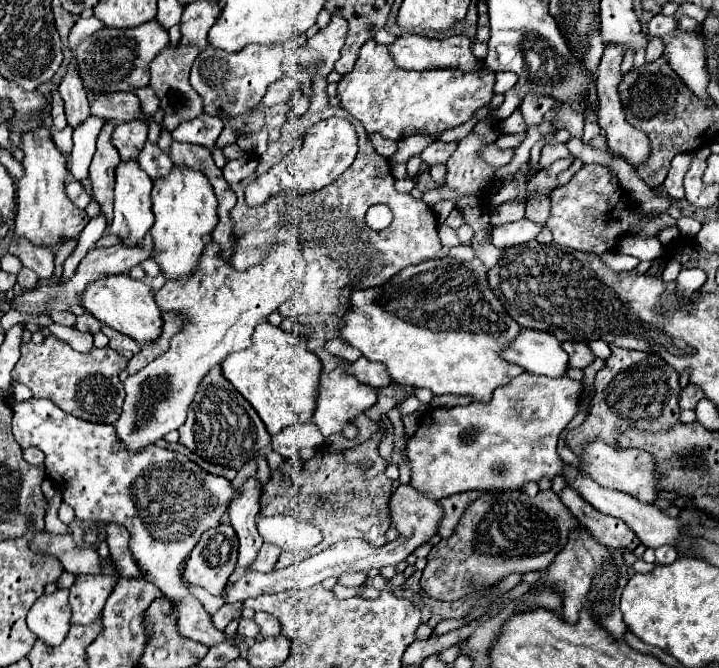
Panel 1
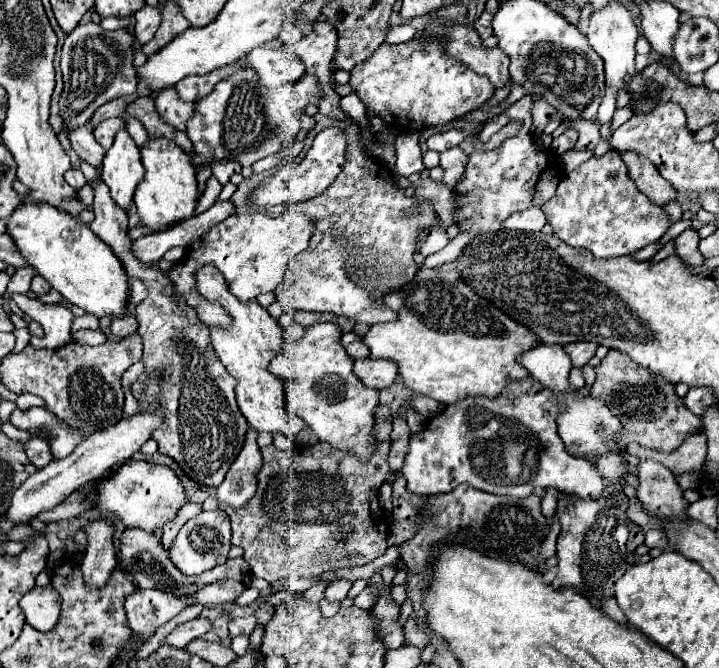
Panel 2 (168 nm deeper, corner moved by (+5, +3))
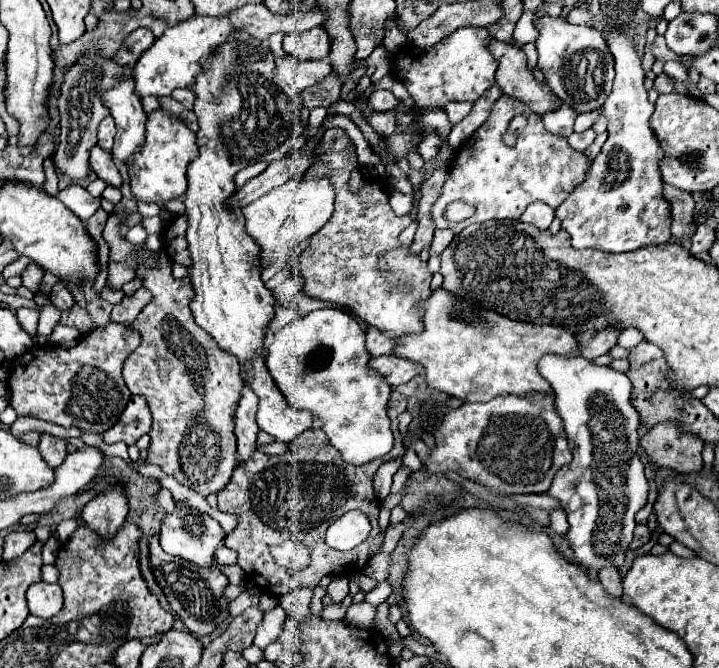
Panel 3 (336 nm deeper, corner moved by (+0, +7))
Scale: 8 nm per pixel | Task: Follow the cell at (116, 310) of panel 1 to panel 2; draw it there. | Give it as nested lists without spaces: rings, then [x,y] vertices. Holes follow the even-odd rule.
[[[26,202],[6,220],[6,232],[14,240],[26,262],[50,282],[70,304],[102,318],[124,316],[128,296],[128,276],[114,252],[92,234],[90,226],[48,202]]]

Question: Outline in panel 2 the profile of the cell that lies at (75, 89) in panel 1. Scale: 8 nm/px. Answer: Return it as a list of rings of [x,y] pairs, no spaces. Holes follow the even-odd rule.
[[[76,128],[76,130],[70,130],[68,132],[70,136],[70,142],[72,142],[72,148],[76,150],[76,154],[88,162],[90,166],[94,168],[100,168],[100,162],[104,158],[104,148],[98,146],[98,142],[94,140],[92,136],[92,130],[90,128]]]

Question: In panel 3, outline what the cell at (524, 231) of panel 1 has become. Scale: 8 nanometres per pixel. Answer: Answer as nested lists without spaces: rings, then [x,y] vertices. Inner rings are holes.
[[[541,202],[529,204],[529,206],[525,208],[525,212],[521,214],[521,222],[533,224],[533,226],[537,226],[537,228],[541,228],[541,230],[547,230],[549,224],[553,222],[553,218],[555,218],[553,208],[545,206],[545,204],[541,204]]]

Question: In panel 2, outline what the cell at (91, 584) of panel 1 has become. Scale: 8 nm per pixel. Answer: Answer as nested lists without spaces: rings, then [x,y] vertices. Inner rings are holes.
[[[94,520],[84,526],[84,532],[88,536],[88,546],[80,570],[90,588],[102,588],[118,564],[112,542],[114,524],[108,520]]]

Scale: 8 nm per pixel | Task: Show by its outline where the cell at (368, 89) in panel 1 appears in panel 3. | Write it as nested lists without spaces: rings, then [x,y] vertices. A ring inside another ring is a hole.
[[[461,28],[437,42],[431,48],[417,48],[407,44],[405,50],[397,56],[393,76],[407,88],[413,98],[413,108],[445,108],[449,102],[475,102],[485,90],[495,84],[497,62],[487,52],[489,32],[485,28]]]

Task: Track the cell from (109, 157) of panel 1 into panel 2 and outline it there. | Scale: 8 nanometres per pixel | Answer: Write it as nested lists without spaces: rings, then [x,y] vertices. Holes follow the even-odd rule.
[[[94,182],[90,186],[94,188],[92,208],[96,214],[94,222],[90,224],[92,232],[112,248],[124,270],[128,270],[128,276],[142,280],[148,288],[148,296],[134,308],[134,316],[140,322],[138,334],[142,336],[144,344],[144,372],[130,386],[130,392],[138,402],[144,402],[144,378],[148,378],[152,370],[160,370],[160,366],[168,370],[168,374],[164,374],[164,390],[160,392],[164,426],[152,432],[152,440],[158,442],[158,452],[176,460],[188,478],[198,482],[202,488],[218,488],[228,468],[236,460],[248,430],[246,418],[240,414],[234,398],[236,382],[212,350],[208,328],[204,328],[196,310],[172,290],[172,282],[168,282],[164,272],[152,264],[140,262],[132,254],[132,240],[128,238],[128,214],[120,210],[116,202],[112,202],[108,186],[104,186],[104,182]]]

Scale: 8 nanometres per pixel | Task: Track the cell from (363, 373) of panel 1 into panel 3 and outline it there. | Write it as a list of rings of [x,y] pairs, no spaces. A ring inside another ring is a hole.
[[[379,356],[379,358],[371,358],[369,366],[375,368],[389,386],[399,386],[409,382],[411,378],[415,378],[417,374],[421,374],[421,366],[417,366],[415,362],[407,360],[407,358],[399,358],[399,356]]]

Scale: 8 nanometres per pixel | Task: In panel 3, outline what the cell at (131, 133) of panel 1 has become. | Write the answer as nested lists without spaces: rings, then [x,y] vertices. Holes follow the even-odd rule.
[[[111,116],[103,118],[99,124],[99,132],[97,132],[97,144],[103,146],[103,150],[111,150],[113,146],[113,136],[115,136],[115,122]]]

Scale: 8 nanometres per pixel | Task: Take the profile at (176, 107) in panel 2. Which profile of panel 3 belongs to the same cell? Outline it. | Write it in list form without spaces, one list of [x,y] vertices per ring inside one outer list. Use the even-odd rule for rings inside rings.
[[[177,88],[171,94],[173,100],[177,100],[179,104],[183,104],[187,110],[193,110],[193,102],[195,102],[195,92],[191,88]]]

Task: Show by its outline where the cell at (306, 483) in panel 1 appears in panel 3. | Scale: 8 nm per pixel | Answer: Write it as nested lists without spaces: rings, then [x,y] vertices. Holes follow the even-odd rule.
[[[391,392],[391,398],[389,398],[389,420],[391,420],[391,430],[395,434],[395,446],[393,450],[379,458],[379,460],[373,460],[365,466],[349,466],[345,462],[341,462],[341,456],[337,454],[337,450],[333,450],[333,446],[329,446],[329,440],[325,438],[325,432],[323,430],[305,430],[303,434],[299,434],[291,444],[289,444],[289,450],[283,454],[283,456],[269,456],[269,454],[263,454],[263,452],[255,452],[253,458],[247,462],[247,464],[241,464],[235,468],[229,484],[221,490],[221,494],[217,496],[219,500],[219,510],[221,512],[227,512],[227,514],[235,514],[237,516],[237,528],[225,538],[225,546],[227,548],[233,548],[239,552],[237,556],[237,564],[245,570],[245,576],[249,578],[247,582],[251,582],[255,588],[259,588],[261,592],[267,592],[267,594],[273,594],[273,596],[283,596],[291,590],[297,590],[297,588],[308,588],[308,599],[306,599],[307,612],[311,602],[311,595],[313,589],[319,580],[327,574],[335,574],[335,576],[355,576],[359,574],[365,564],[369,562],[369,558],[373,556],[371,552],[371,542],[379,536],[381,528],[379,528],[379,502],[375,498],[375,492],[371,492],[373,488],[373,474],[377,472],[377,468],[387,462],[387,460],[395,460],[395,458],[401,458],[405,454],[405,448],[403,448],[403,440],[401,440],[401,432],[399,432],[399,414],[407,410],[407,398],[399,392]],[[349,510],[361,510],[367,514],[369,522],[371,522],[371,536],[367,538],[367,546],[359,546],[359,548],[353,548],[351,552],[337,552],[333,548],[329,548],[325,544],[325,530],[337,520],[341,518],[345,512]],[[285,540],[301,540],[301,544],[305,544],[309,550],[311,550],[311,562],[307,568],[303,570],[291,570],[291,568],[283,568],[279,564],[275,564],[273,556],[271,556],[271,546],[277,546],[277,544],[283,544]]]

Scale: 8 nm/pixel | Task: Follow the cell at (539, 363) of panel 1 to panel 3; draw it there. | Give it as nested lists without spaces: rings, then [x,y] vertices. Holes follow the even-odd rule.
[[[547,354],[539,360],[539,374],[551,384],[553,396],[555,396],[555,410],[561,416],[565,424],[565,432],[569,438],[569,446],[573,452],[573,462],[559,470],[557,478],[553,480],[549,488],[549,496],[561,502],[569,530],[565,534],[565,540],[571,544],[575,558],[581,566],[587,570],[601,570],[605,566],[621,568],[625,564],[627,546],[633,540],[633,528],[635,528],[635,514],[645,506],[647,502],[647,480],[643,474],[643,462],[637,454],[637,442],[639,442],[639,412],[631,406],[629,394],[631,394],[631,382],[625,374],[611,370],[609,366],[595,366],[583,356],[561,356],[561,354]]]

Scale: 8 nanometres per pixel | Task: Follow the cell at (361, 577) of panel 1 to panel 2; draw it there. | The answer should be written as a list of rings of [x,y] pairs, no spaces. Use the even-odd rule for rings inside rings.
[[[332,580],[324,592],[324,598],[328,602],[342,602],[346,598],[350,586],[352,586],[352,582],[348,582],[348,580]]]

